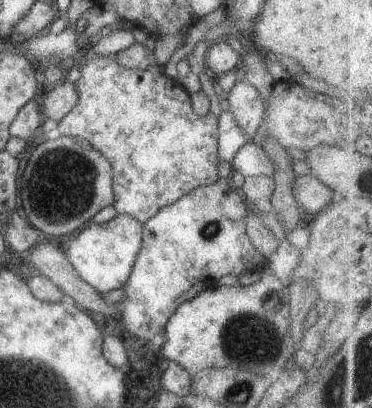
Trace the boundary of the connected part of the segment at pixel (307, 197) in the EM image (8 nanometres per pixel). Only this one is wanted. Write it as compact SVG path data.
M296 175L291 194L306 219L314 217L336 199L330 188L311 175Z

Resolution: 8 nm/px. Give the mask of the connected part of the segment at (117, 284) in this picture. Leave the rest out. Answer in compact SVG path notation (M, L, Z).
M117 214L103 223L90 222L66 238L63 249L75 272L99 294L121 288L133 266L137 250L141 248L143 226L127 214Z

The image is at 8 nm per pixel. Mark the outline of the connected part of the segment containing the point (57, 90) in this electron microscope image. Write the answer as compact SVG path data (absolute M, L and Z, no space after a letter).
M64 81L40 95L41 114L49 120L61 120L77 102L77 86Z

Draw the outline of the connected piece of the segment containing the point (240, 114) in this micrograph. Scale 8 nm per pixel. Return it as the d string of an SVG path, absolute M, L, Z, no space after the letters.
M245 80L236 82L227 94L228 111L233 115L235 124L241 128L248 142L251 143L255 130L261 126L266 109L259 93Z

